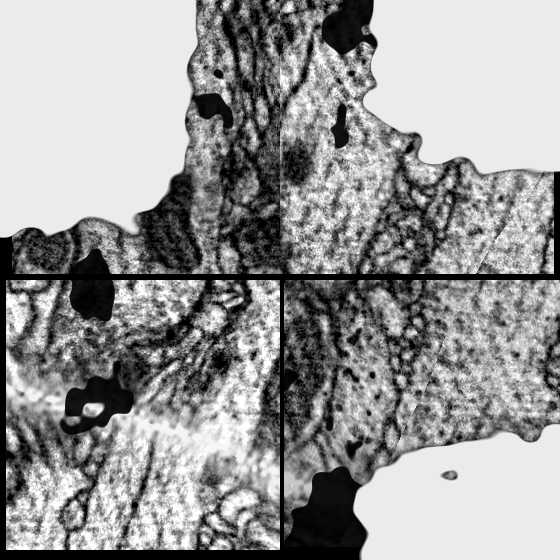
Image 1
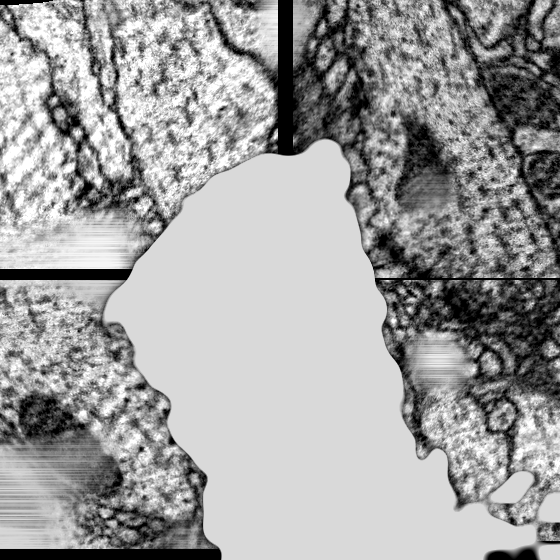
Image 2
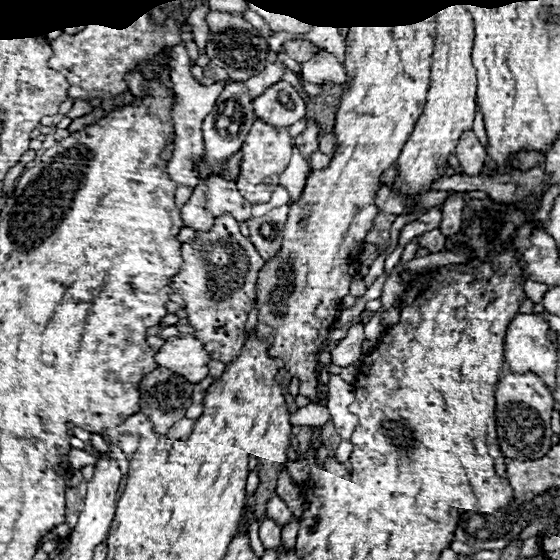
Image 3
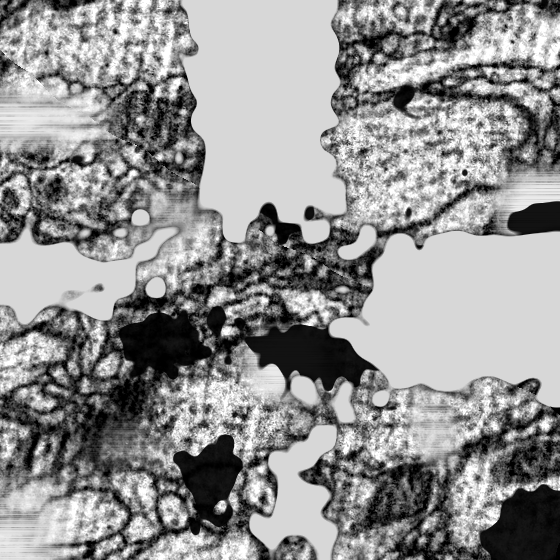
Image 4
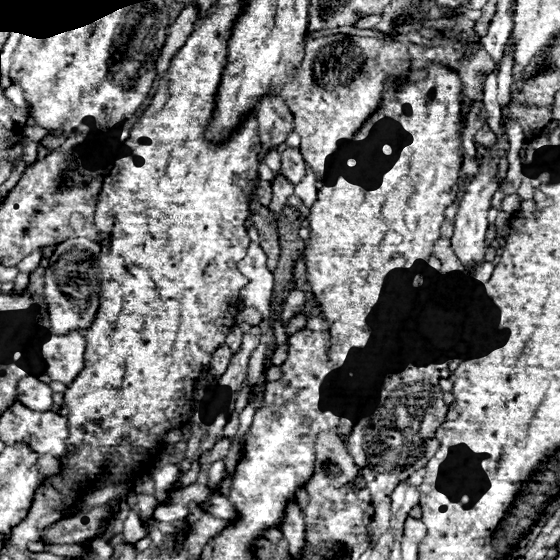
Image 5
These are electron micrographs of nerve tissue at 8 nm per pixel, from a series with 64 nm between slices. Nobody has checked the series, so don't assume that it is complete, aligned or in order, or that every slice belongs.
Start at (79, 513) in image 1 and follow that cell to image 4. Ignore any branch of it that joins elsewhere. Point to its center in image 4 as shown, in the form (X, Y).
(31, 396)

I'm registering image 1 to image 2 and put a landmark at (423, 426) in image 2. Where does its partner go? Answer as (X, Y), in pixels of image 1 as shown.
(139, 491)

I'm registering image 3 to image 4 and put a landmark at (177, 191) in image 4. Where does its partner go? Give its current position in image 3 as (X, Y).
(260, 266)

